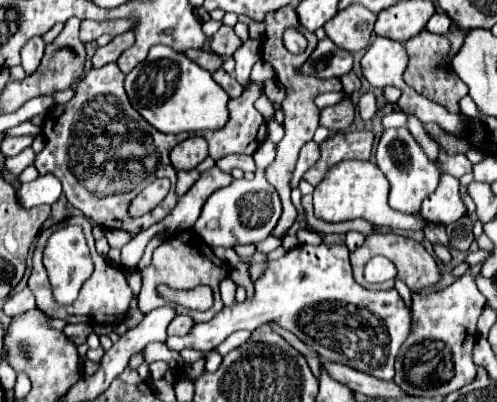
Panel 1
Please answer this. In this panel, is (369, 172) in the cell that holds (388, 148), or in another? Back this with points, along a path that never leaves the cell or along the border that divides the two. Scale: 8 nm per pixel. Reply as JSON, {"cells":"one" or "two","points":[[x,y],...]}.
{"cells":"two","points":[[376,163],[385,174],[390,185],[389,205],[398,212],[420,214]]}

